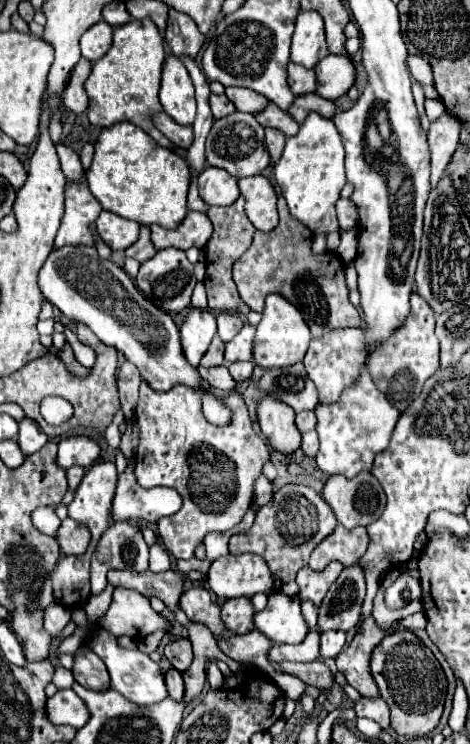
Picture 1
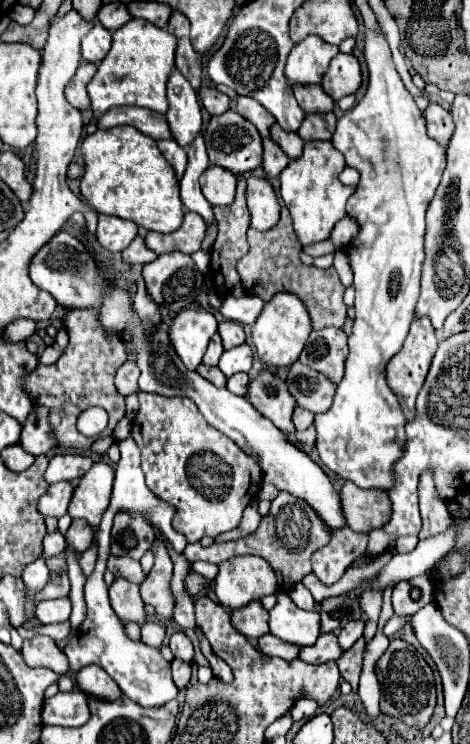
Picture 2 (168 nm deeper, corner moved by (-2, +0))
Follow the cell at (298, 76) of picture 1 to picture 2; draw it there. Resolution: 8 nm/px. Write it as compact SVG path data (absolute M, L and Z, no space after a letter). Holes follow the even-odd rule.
M296 85L294 95L306 113L332 111L332 107L334 107L334 99L330 95L326 95L320 85Z

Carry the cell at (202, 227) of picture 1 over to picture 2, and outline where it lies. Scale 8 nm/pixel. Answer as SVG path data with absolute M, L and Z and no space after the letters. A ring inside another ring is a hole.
M186 211L184 223L174 233L158 233L148 231L146 235L146 247L154 253L162 255L168 251L182 251L182 253L196 253L200 249L200 243L206 235L206 223L200 219L200 215Z

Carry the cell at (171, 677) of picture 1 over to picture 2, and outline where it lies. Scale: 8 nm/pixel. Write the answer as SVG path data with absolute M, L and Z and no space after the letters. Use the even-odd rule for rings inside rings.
M174 659L172 661L172 679L174 679L178 689L184 689L188 685L188 681L190 681L190 663Z

